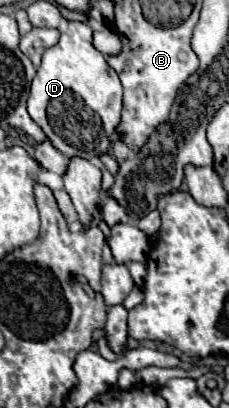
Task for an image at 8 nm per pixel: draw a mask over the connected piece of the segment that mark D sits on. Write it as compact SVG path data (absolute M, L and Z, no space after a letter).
M68 22L68 32L60 36L60 42L52 48L46 48L42 54L42 64L32 80L32 90L28 98L28 114L32 120L44 130L44 134L52 140L52 144L66 156L80 158L96 158L110 148L110 136L120 120L122 110L122 84L118 74L106 64L104 54L100 54L92 46L92 26L86 22Z

